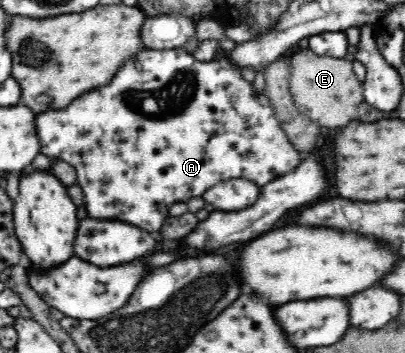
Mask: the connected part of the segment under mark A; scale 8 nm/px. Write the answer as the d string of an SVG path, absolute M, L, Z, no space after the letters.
M143 49L133 63L129 61L117 73L117 77L113 79L113 83L109 87L95 90L95 93L91 91L91 93L75 99L68 109L62 111L48 110L37 114L35 126L37 126L37 135L40 141L40 153L49 158L59 158L66 161L75 168L76 181L83 192L82 206L89 217L100 220L124 221L144 230L147 229L153 234L157 233L165 218L170 216L169 211L174 204L186 203L193 195L202 197L217 183L227 181L227 179L245 178L262 188L270 181L293 171L299 165L302 155L289 143L289 138L280 127L269 96L264 91L255 89L253 82L245 79L241 71L242 69L235 64L235 61L229 60L227 57L219 59L219 61L203 62L195 59L186 49L165 49L165 51Z

